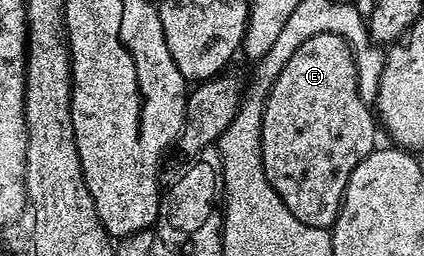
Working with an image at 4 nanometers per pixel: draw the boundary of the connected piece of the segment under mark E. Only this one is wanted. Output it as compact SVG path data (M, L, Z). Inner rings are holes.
M331 34L311 36L296 49L279 73L266 100L262 118L261 163L271 188L275 188L283 204L287 204L289 211L303 220L303 224L332 227L341 211L351 172L355 172L355 168L359 168L359 164L378 145L379 126L374 111L359 94L358 63L353 47L345 39Z

